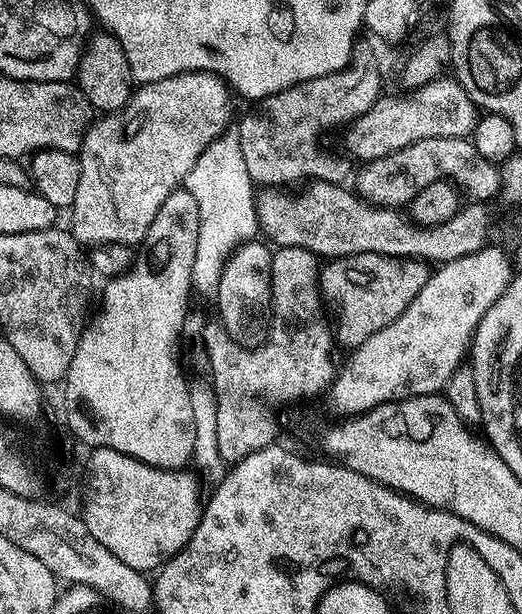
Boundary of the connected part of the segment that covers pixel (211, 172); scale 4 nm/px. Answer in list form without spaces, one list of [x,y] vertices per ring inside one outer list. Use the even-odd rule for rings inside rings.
[[[236,127],[224,129],[199,155],[195,167],[185,177],[184,188],[195,195],[199,203],[199,243],[195,247],[193,289],[205,293],[216,290],[219,275],[226,259],[245,241],[258,236],[258,198],[253,197],[255,186],[251,175],[247,175],[247,162],[243,159],[243,147],[239,147],[239,131]]]

